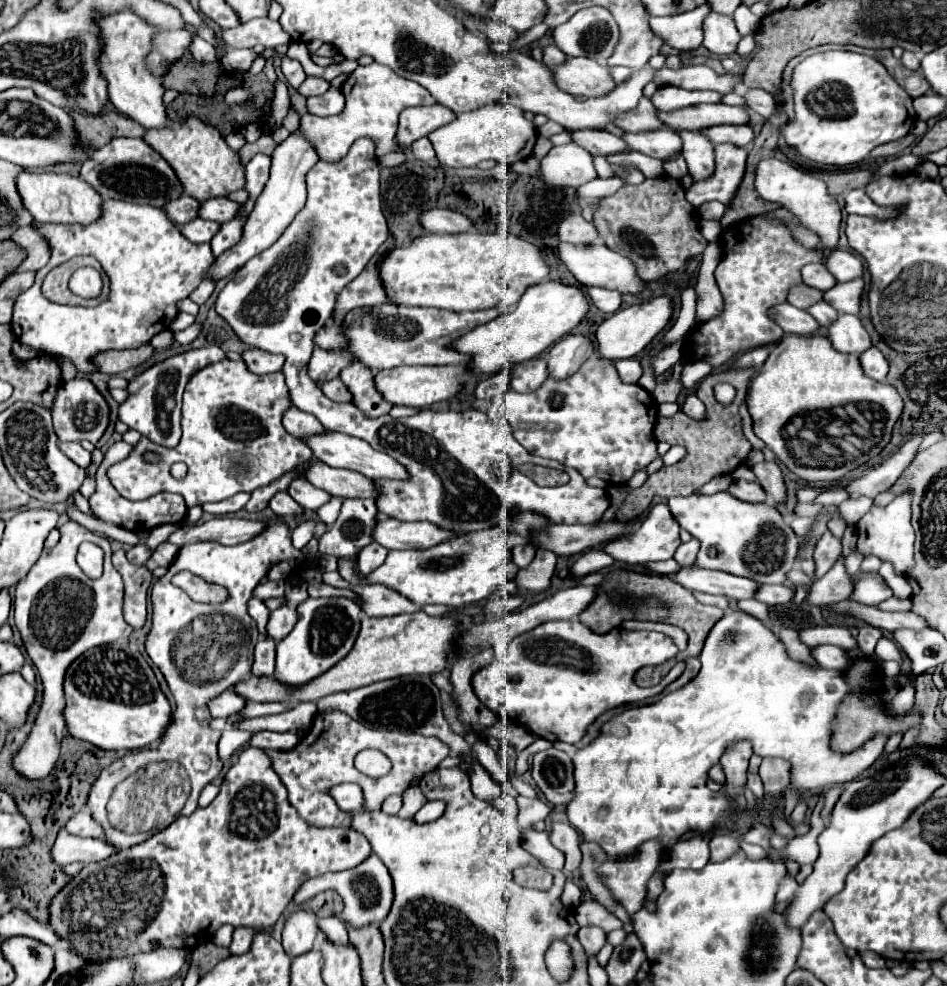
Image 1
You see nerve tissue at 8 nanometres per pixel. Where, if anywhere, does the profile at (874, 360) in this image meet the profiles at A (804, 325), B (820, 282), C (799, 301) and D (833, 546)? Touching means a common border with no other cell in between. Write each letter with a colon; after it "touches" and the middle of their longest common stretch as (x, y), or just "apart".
A: apart
B: apart
C: apart
D: apart

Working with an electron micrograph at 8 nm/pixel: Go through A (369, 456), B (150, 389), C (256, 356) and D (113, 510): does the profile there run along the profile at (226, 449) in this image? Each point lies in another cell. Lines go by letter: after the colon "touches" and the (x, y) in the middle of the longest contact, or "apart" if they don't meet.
A: touches (307, 446)
B: touches (181, 409)
C: touches (257, 373)
D: touches (144, 498)

